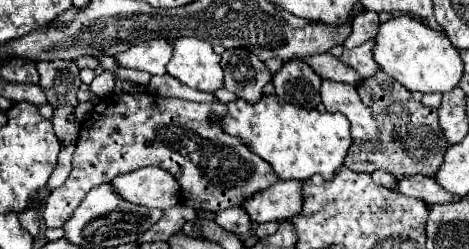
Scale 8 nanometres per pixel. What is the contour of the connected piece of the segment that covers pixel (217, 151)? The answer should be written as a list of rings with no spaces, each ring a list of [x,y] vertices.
[[[150,92],[110,96],[94,106],[90,122],[82,126],[76,140],[74,168],[68,180],[58,190],[52,190],[46,200],[42,218],[50,228],[62,226],[94,186],[144,166],[168,170],[180,184],[182,204],[204,212],[240,206],[254,192],[266,190],[280,180],[260,156],[250,152],[240,140],[224,134],[220,124],[210,120],[214,106],[226,106],[222,102],[190,102]]]

